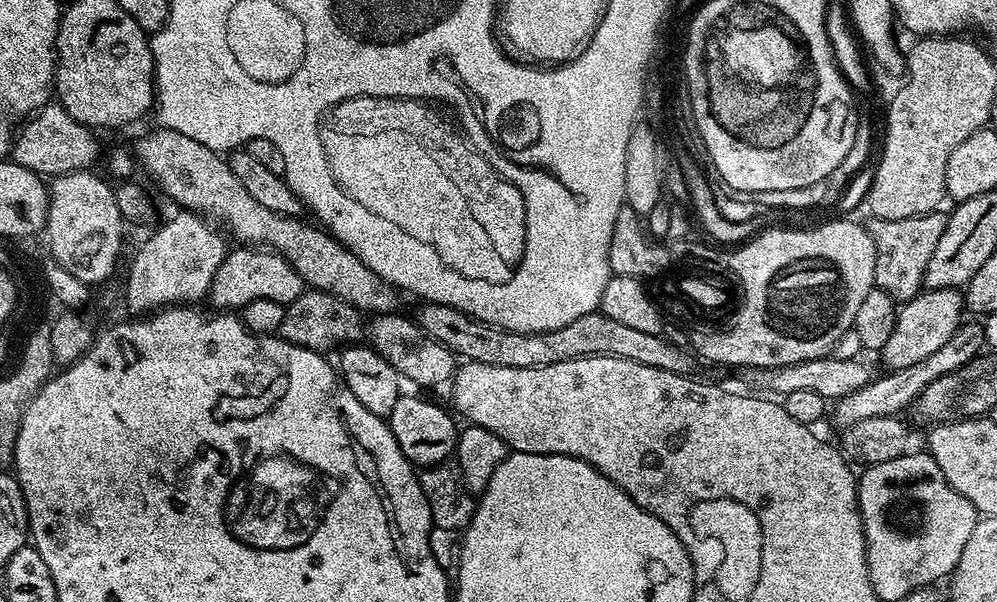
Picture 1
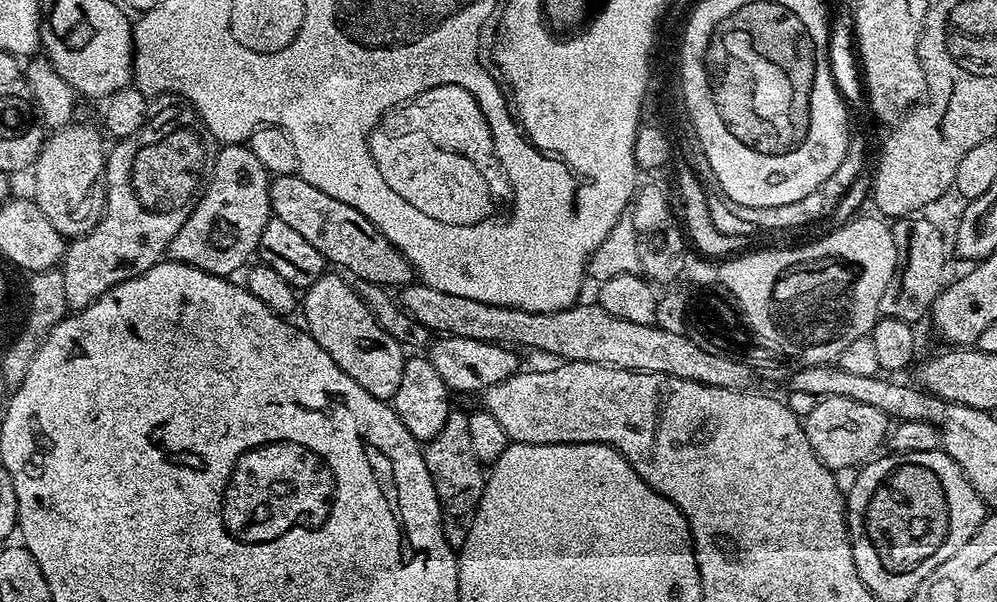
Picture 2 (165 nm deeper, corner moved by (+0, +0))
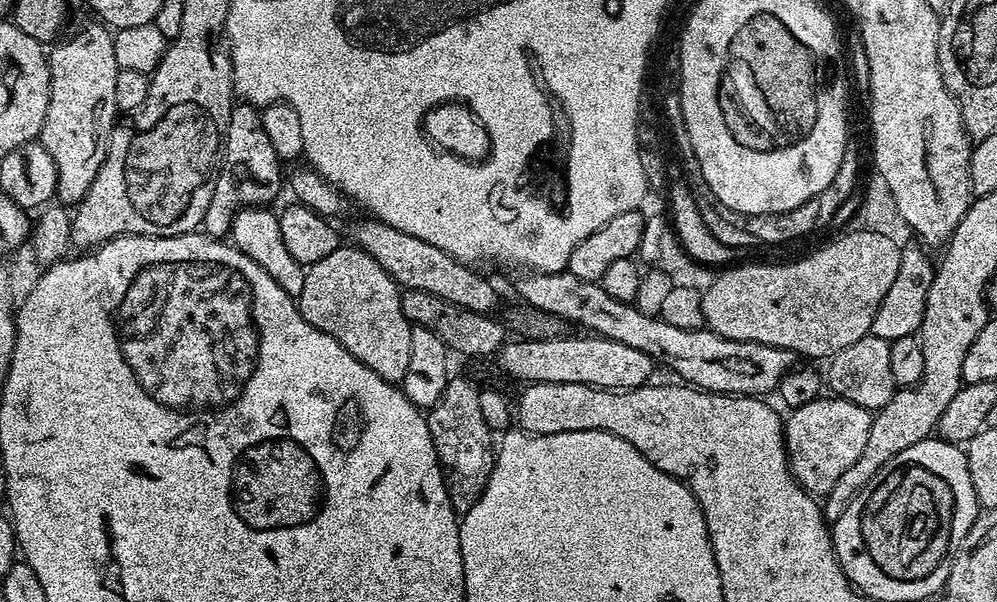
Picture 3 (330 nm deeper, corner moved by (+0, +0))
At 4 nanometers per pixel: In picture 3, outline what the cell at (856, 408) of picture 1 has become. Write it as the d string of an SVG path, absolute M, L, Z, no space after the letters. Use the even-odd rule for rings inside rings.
M821 398L791 409L784 425L784 442L792 477L817 498L828 495L838 477L862 458L866 438L870 438L873 413L849 400Z

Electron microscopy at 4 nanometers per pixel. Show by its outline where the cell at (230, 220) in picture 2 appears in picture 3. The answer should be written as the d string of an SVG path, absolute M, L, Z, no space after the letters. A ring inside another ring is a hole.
M237 103L230 114L230 122L222 132L220 177L216 179L214 194L210 198L210 206L204 215L203 231L209 236L227 237L232 230L232 219L236 217L236 213L241 208L271 205L271 200L280 192L280 168L282 168L282 161L278 158L278 154L274 154L274 146L270 143L270 137L266 135L266 130L262 127L259 111L253 105Z

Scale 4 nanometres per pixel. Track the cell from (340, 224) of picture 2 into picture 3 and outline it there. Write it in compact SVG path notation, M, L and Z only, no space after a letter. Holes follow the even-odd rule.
M375 218L364 219L368 220L360 220L353 226L351 243L366 254L370 254L370 258L374 258L394 278L401 289L426 290L427 293L433 293L435 297L475 312L488 314L495 311L498 294L482 275L476 273L479 271L458 262L430 242L424 242L414 235L395 230L389 224Z

